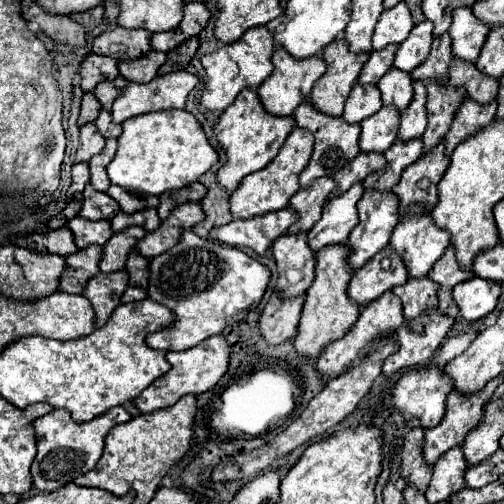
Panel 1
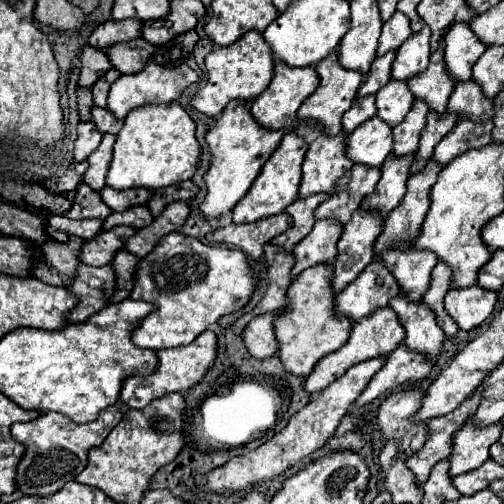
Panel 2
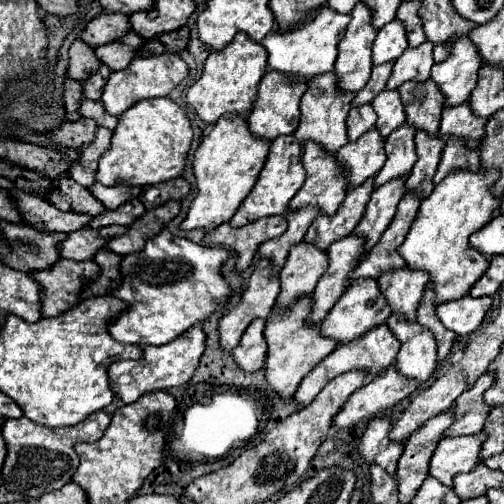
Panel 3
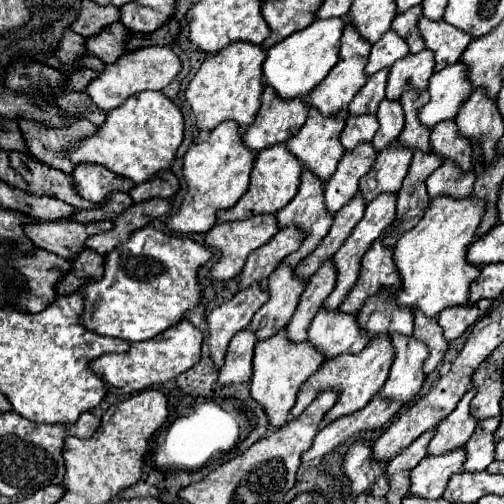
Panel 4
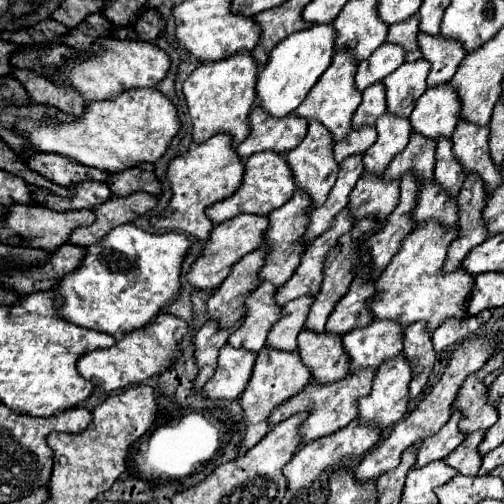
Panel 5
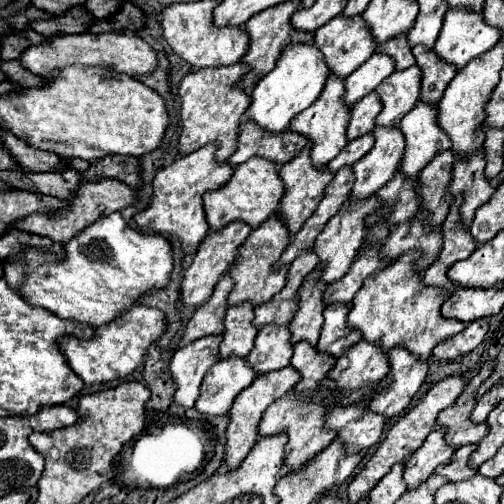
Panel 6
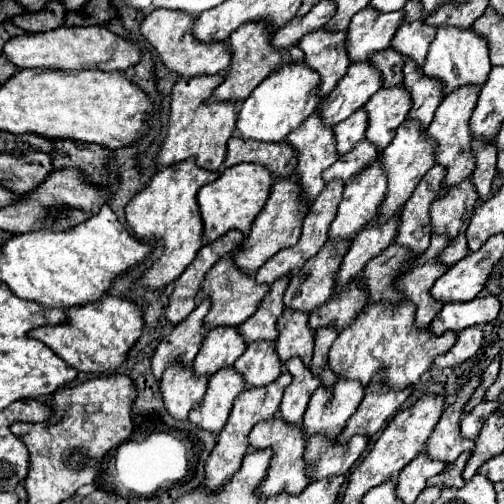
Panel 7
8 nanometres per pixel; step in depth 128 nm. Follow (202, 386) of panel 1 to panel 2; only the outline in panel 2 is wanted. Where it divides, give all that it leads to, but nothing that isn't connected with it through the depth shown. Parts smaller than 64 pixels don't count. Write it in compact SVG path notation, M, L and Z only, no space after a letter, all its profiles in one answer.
M206 330L206 332L202 332L202 336L198 336L194 340L194 344L160 350L158 352L158 360L160 360L158 370L152 376L146 376L146 378L130 376L122 386L122 396L120 396L122 402L126 402L134 410L140 410L140 408L148 406L152 400L162 398L166 394L172 394L172 392L182 392L184 394L184 392L188 392L190 388L200 384L204 380L204 376L210 372L210 368L214 366L216 348L218 348L216 334L212 330Z

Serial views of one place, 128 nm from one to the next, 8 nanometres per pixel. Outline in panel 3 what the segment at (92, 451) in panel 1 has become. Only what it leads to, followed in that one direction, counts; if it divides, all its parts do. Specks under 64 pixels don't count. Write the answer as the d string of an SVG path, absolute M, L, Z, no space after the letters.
M104 410L88 416L84 422L76 426L60 426L60 428L48 428L34 424L28 418L18 420L6 420L2 434L8 446L8 456L4 462L4 486L10 492L18 492L24 498L38 498L40 494L60 490L64 484L72 480L72 474L76 472L80 458L74 450L76 442L96 442L102 438L106 428L110 426L112 416Z

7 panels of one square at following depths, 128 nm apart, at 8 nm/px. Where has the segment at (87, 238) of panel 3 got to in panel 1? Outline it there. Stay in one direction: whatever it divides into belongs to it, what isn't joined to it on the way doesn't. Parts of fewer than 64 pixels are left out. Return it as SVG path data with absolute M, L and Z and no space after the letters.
M132 226L132 228L126 228L122 232L116 232L110 238L110 242L104 244L104 258L100 262L100 270L104 274L124 270L124 262L128 260L128 252L132 252L132 248L144 236L146 236L144 228L138 228L138 226Z

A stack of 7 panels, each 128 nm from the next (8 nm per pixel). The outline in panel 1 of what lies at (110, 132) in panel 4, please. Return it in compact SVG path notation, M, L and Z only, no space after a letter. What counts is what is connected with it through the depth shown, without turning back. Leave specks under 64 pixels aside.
M162 110L128 118L122 124L124 132L118 138L118 152L108 164L112 184L136 192L156 194L180 190L196 182L206 170L218 162L218 152L210 146L200 122L186 110Z

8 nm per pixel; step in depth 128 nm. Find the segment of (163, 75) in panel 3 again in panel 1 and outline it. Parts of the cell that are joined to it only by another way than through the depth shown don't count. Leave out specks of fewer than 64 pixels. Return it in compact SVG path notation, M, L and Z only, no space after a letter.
M176 70L166 76L156 76L148 84L130 82L128 88L116 98L112 108L112 122L122 124L124 120L148 114L156 110L184 108L186 96L194 90L198 78L186 70Z

